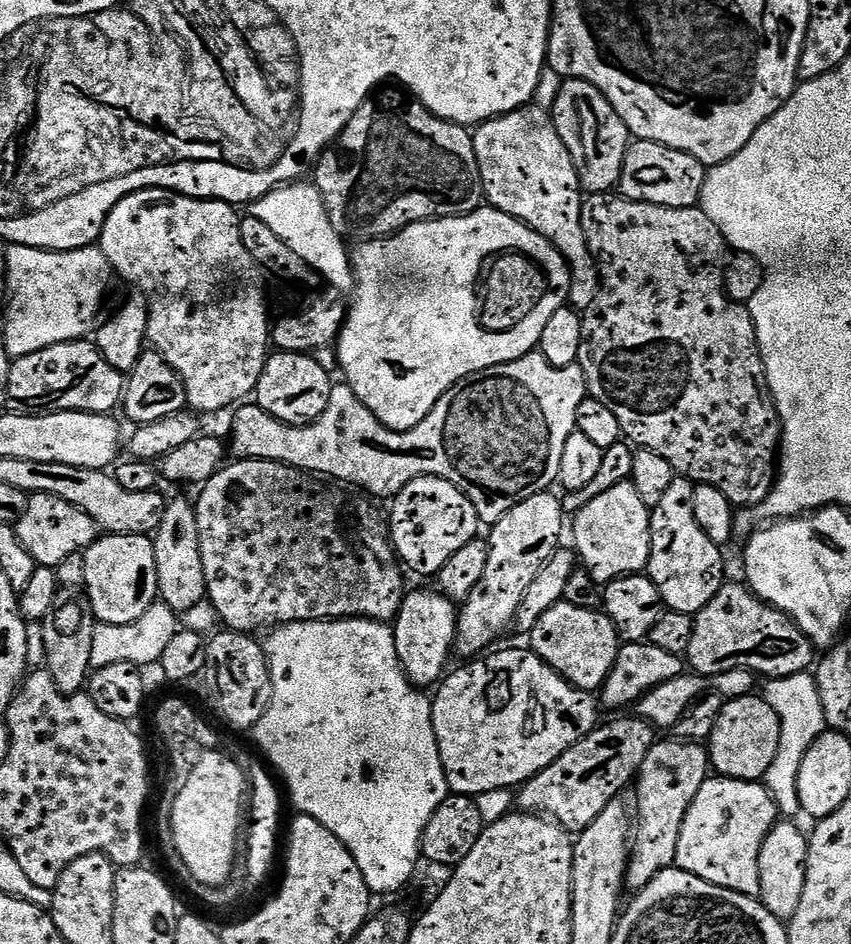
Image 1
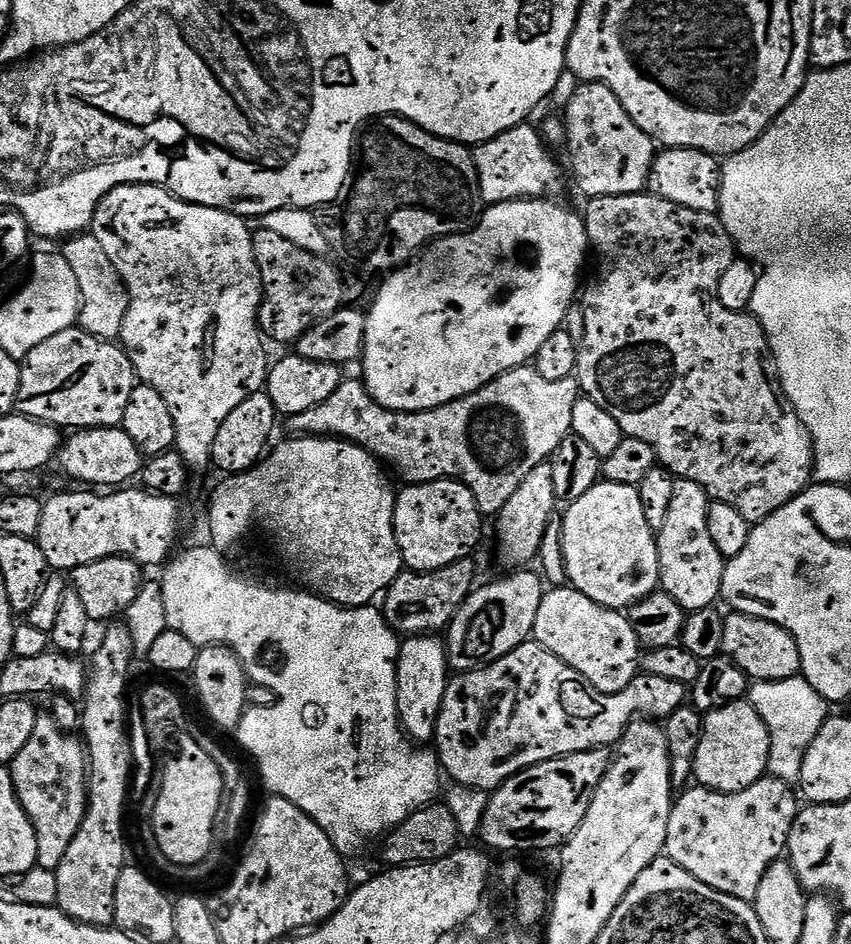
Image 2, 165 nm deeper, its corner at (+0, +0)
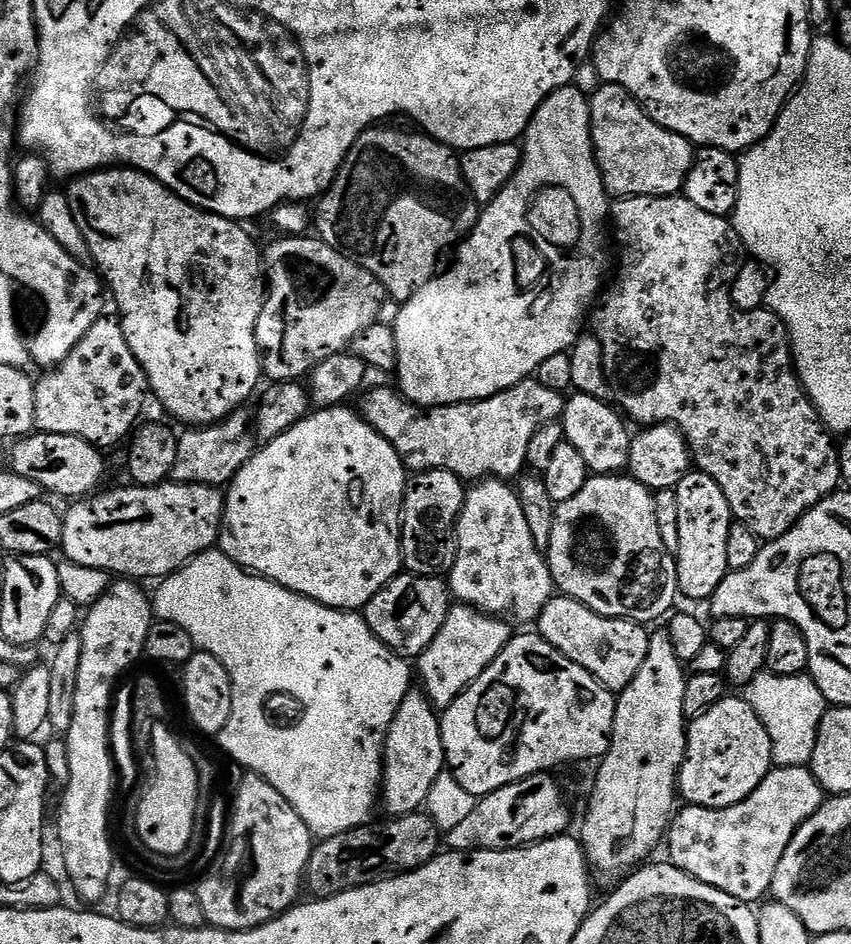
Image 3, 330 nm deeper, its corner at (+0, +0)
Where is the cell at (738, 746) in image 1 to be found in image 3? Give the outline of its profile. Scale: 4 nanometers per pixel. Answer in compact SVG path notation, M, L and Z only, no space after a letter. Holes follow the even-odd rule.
M736 694L725 695L723 700L707 708L701 716L695 717L687 725L688 741L678 777L678 792L683 799L685 796L688 804L697 804L707 808L734 806L747 798L774 767L772 743L770 734L766 734L766 726L762 726L758 714L754 714L747 699L740 697L739 700L738 697L732 695Z

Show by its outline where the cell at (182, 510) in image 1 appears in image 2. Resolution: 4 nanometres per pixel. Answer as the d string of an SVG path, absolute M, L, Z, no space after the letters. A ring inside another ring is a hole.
M123 184L114 191L108 192L106 198L98 206L90 225L90 234L98 238L98 246L110 258L114 270L120 275L120 281L128 291L128 313L123 330L120 331L119 343L128 353L130 362L136 371L136 379L140 384L148 384L158 394L162 394L162 402L170 406L170 414L174 418L174 430L176 431L175 451L180 453L184 465L193 473L200 472L204 467L212 464L212 451L214 450L214 438L218 435L218 429L246 398L250 398L255 392L261 391L268 383L268 370L270 359L264 349L265 337L260 331L260 301L262 289L260 287L260 274L256 271L256 259L252 249L252 232L247 228L245 217L236 216L232 212L223 212L221 208L207 208L201 204L188 204L185 200L179 200L172 195L167 188L154 184Z

